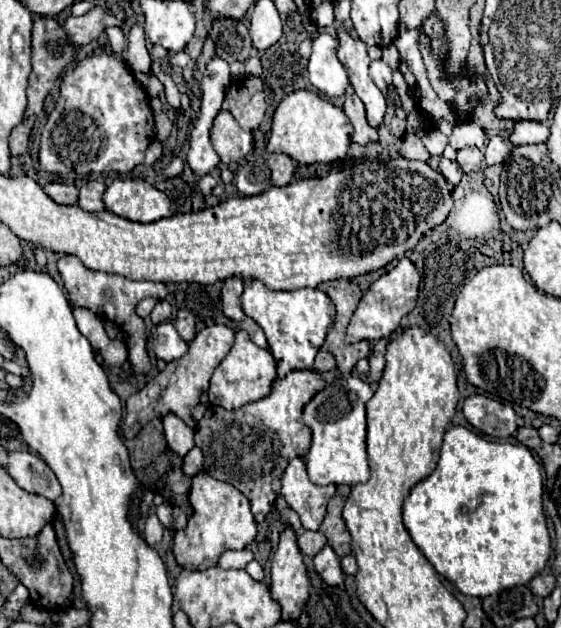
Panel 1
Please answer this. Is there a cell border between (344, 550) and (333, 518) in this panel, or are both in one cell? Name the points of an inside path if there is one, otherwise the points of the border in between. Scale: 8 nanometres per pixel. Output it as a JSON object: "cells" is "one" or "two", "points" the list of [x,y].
{"cells":"one","points":[[340,550]]}

